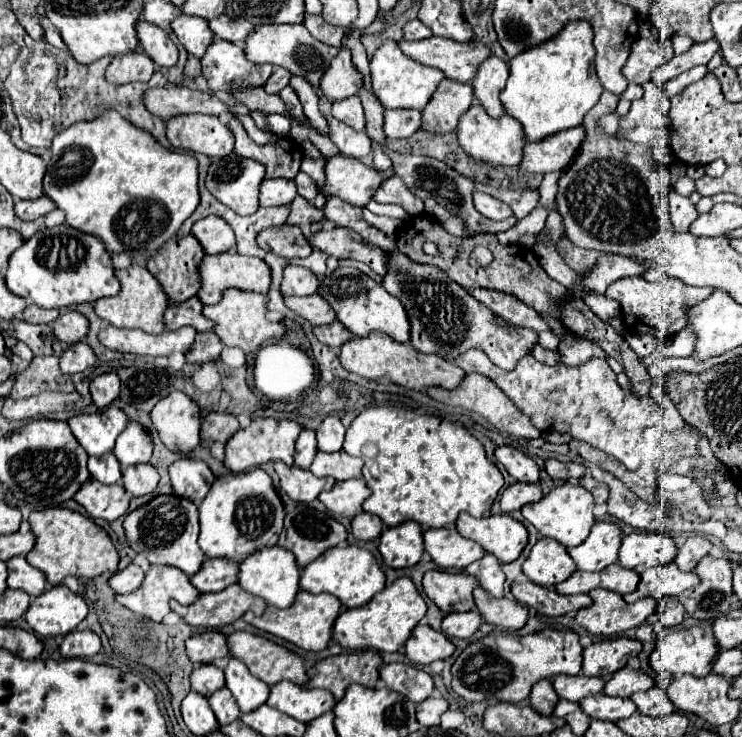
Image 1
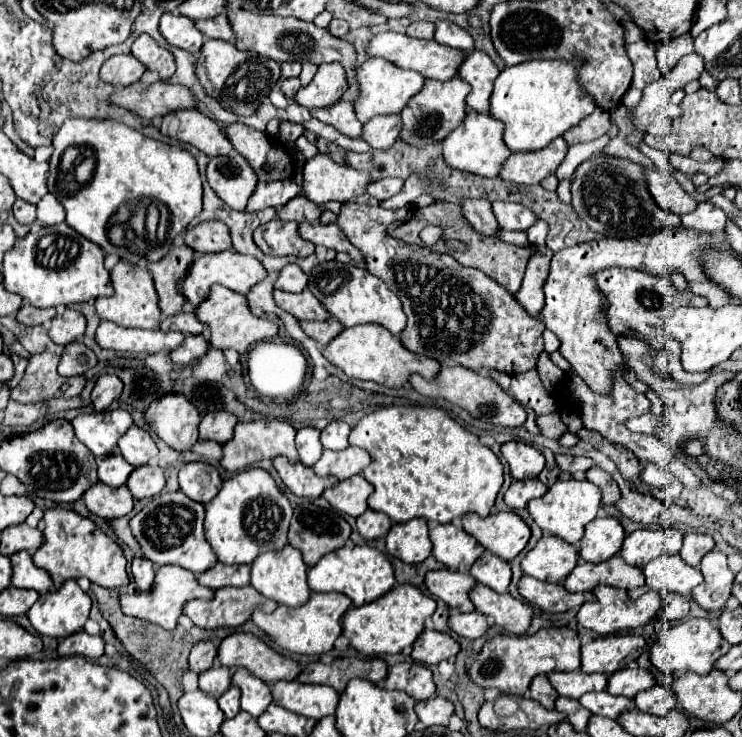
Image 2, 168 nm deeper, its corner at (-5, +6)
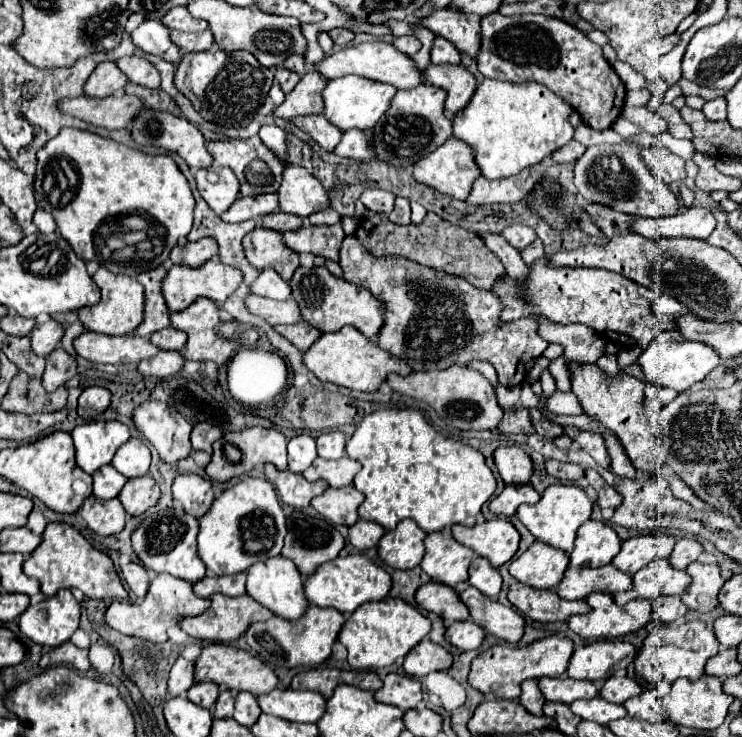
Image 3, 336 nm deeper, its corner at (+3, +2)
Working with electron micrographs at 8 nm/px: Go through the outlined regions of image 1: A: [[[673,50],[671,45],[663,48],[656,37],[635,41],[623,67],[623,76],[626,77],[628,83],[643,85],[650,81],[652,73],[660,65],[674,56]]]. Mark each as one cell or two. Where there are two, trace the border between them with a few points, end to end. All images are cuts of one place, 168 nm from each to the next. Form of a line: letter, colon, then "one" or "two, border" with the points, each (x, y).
A: one

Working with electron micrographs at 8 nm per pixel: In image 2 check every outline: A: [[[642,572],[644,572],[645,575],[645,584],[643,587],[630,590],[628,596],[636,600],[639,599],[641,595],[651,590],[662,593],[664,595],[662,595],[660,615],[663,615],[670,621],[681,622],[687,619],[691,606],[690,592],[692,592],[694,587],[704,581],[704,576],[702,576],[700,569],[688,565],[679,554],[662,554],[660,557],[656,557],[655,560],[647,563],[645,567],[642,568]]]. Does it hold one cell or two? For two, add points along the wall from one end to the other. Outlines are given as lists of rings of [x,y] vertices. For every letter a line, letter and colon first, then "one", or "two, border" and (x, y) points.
A: two, border (663, 593), (673, 591), (689, 597)

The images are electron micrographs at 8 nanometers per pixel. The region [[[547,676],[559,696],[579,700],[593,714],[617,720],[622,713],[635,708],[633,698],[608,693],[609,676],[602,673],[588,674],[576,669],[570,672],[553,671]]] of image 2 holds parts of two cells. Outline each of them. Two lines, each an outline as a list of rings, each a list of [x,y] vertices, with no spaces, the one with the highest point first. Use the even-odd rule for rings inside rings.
[[[580,669],[570,672],[553,671],[547,674],[552,687],[556,689],[559,696],[571,697],[580,700],[582,695],[590,691],[606,690],[609,676],[602,673],[583,673]]]
[[[607,690],[590,691],[580,697],[580,704],[590,712],[617,720],[622,713],[635,708],[633,698],[611,695]]]

